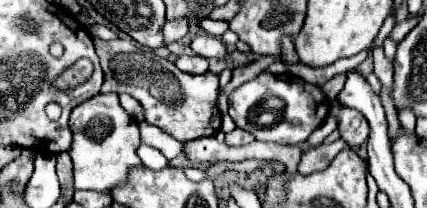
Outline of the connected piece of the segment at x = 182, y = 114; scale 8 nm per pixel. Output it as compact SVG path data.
M95 39L95 51L105 73L101 93L129 93L141 103L145 121L149 125L155 125L181 141L213 137L221 127L221 113L217 109L219 75L211 71L205 75L183 73L169 59L155 55L151 49L141 47L137 41Z

